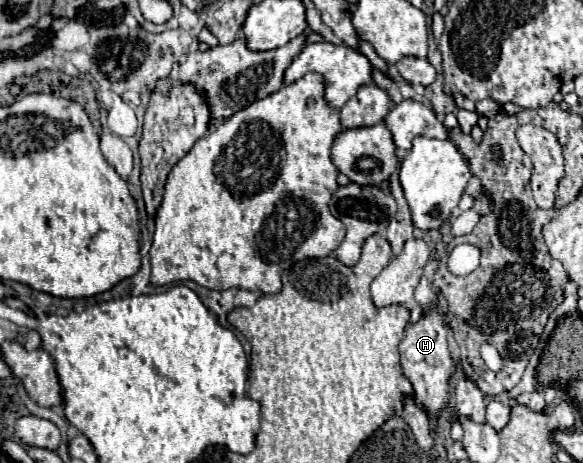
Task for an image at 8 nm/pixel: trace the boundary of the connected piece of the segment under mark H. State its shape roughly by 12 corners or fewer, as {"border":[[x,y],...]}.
{"border":[[438,312],[408,324],[400,364],[416,398],[438,414],[454,362]]}

